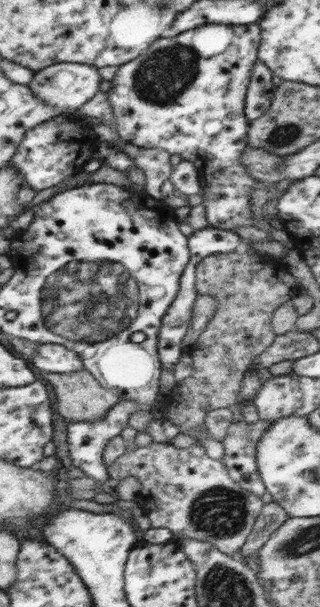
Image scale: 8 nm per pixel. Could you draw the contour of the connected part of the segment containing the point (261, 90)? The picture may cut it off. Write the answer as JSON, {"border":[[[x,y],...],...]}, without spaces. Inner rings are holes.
{"border":[[[262,60],[256,66],[256,74],[252,81],[247,100],[246,114],[251,123],[267,115],[276,98],[279,81],[273,70]]]}

